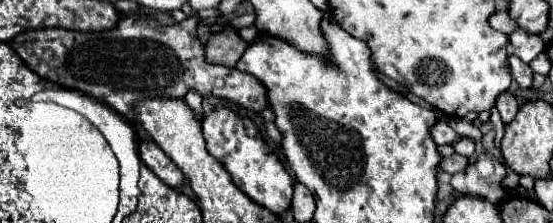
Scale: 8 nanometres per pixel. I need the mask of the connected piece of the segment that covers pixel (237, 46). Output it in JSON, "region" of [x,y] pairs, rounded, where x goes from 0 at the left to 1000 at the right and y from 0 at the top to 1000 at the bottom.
{"region":[[[409,117],[398,143],[387,143],[373,197],[373,269],[380,287],[401,287],[401,296],[427,296],[441,224],[448,215],[448,188],[434,170],[430,135],[420,117]]]}

